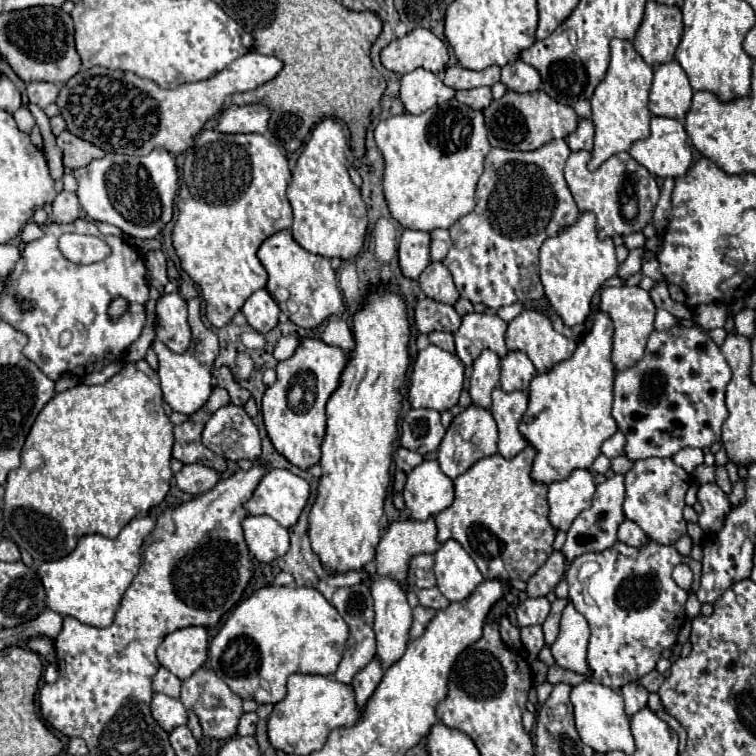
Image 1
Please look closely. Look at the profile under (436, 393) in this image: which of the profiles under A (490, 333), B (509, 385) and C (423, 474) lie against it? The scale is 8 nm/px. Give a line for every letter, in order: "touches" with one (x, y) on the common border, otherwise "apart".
A: touches (461, 360)
B: apart
C: apart

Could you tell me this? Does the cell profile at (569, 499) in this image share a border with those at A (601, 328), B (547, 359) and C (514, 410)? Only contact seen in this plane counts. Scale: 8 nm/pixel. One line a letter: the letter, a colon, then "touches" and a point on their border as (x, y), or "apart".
A: touches (568, 474)
B: apart
C: apart

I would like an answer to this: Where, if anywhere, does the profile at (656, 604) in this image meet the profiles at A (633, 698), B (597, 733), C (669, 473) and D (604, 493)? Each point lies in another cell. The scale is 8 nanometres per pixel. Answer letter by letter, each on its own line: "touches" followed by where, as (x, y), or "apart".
A: touches (627, 683)
B: touches (604, 685)
C: touches (660, 542)
D: touches (593, 551)

